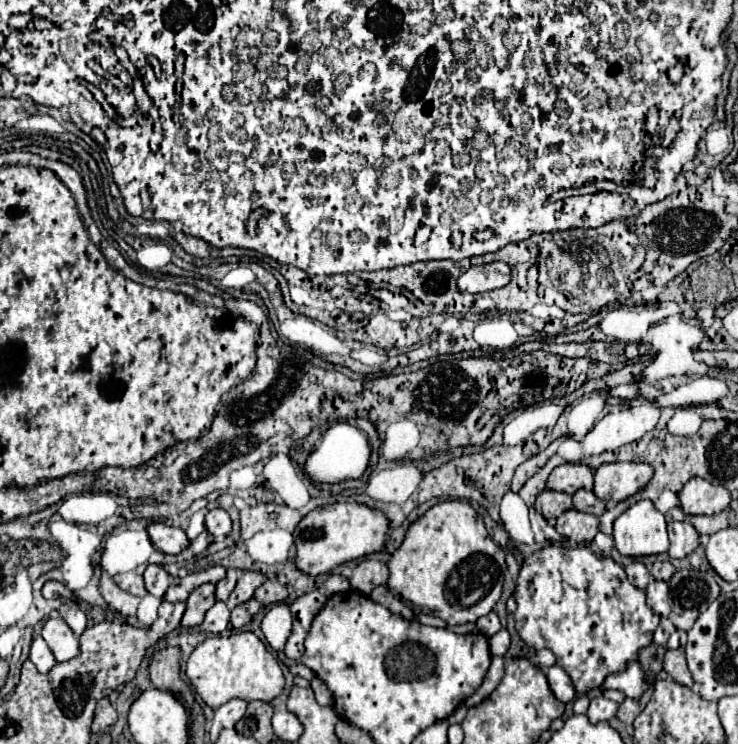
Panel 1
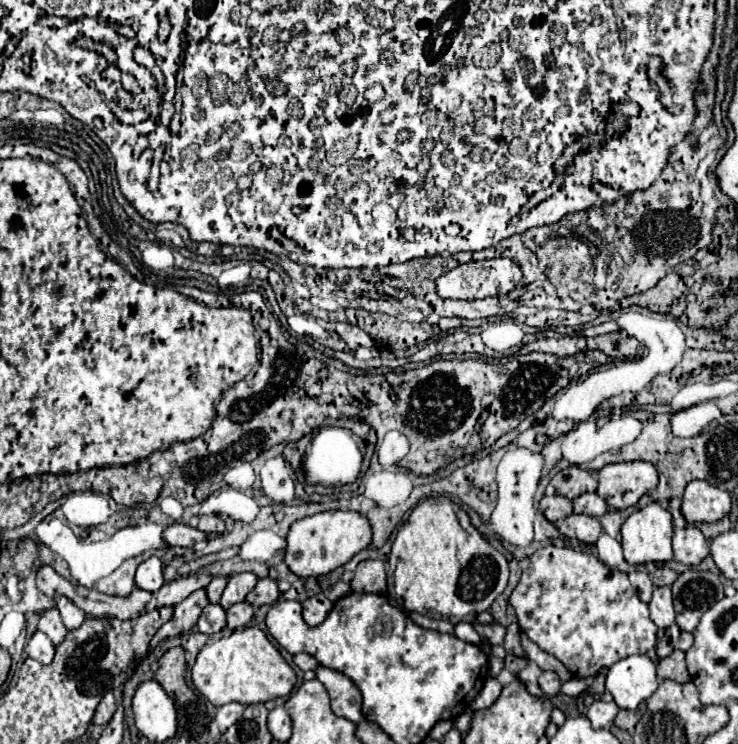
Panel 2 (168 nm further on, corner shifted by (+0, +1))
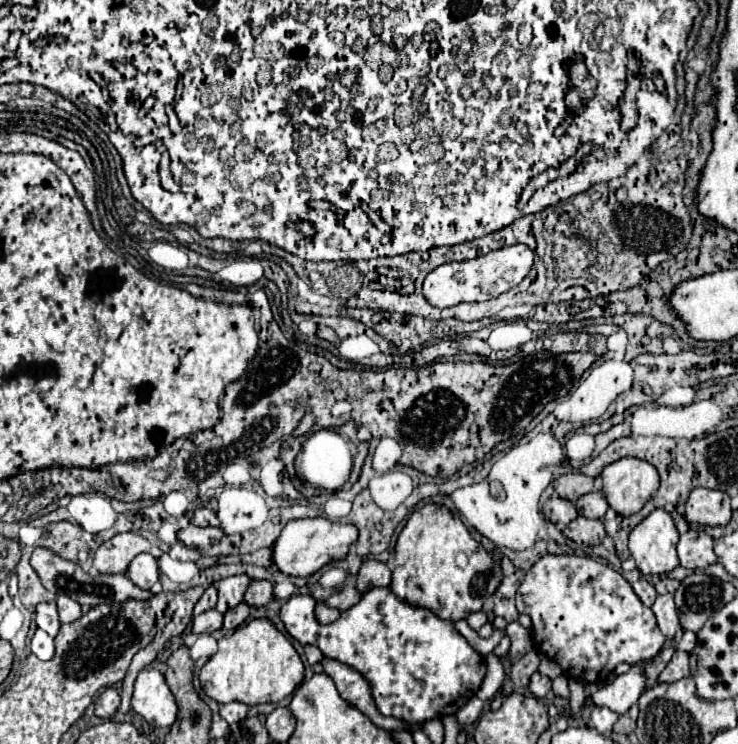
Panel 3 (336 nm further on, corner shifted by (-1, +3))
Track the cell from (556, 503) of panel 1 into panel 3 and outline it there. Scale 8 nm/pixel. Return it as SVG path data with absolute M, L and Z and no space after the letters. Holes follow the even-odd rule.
M553 495L545 505L543 505L543 515L551 521L551 523L559 523L559 525L567 525L573 519L577 519L577 509L571 501L561 499L559 495Z

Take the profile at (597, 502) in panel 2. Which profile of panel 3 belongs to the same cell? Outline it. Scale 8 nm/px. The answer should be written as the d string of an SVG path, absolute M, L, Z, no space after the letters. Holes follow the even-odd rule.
M589 493L589 495L583 495L581 499L577 499L575 507L577 507L579 515L583 515L587 519L603 519L609 505L601 493Z

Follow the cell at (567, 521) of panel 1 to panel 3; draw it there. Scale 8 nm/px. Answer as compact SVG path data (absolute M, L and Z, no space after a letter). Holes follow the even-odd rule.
M577 517L575 521L571 521L565 529L563 535L569 537L575 543L583 543L583 545L599 545L605 539L605 527L599 519L585 519L585 517Z

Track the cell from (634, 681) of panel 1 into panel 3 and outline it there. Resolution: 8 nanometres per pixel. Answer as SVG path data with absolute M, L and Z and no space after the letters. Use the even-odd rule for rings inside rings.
M633 665L629 673L619 675L609 685L585 685L585 695L597 707L607 707L619 715L629 711L633 703L637 703L639 695L645 691L645 673L639 665Z

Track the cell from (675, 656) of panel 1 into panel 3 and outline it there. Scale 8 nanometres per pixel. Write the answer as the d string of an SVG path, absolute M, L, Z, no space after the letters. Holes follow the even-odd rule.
M677 649L673 653L673 659L669 661L669 665L659 675L659 683L673 683L683 677L689 677L689 653Z

